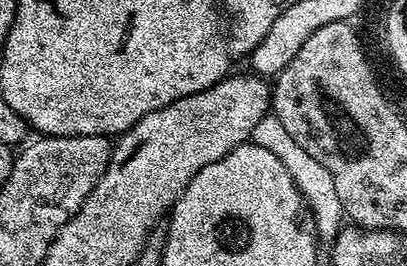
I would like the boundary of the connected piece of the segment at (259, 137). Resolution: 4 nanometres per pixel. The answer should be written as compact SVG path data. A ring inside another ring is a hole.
M267 115L264 119L260 119L260 123L256 123L252 141L253 144L272 151L272 155L276 155L280 163L284 163L288 175L292 175L296 187L302 193L303 202L308 206L309 216L310 213L314 216L312 225L317 236L323 242L333 242L334 236L342 230L344 214L340 195L336 195L336 183L332 183L332 175L328 175L327 169L320 167L320 163L316 163L316 159L312 159L312 155L308 155L308 151L304 151L304 147L300 147L300 143L296 143L296 139L288 135L288 131L284 131L284 123L280 123L280 119L272 115Z

